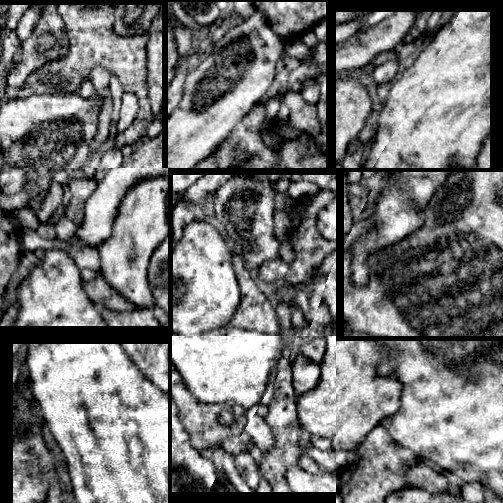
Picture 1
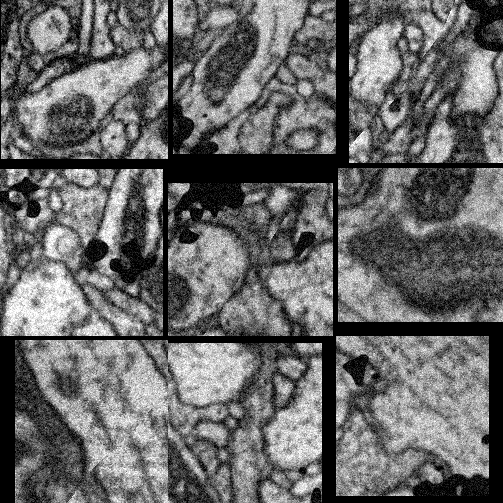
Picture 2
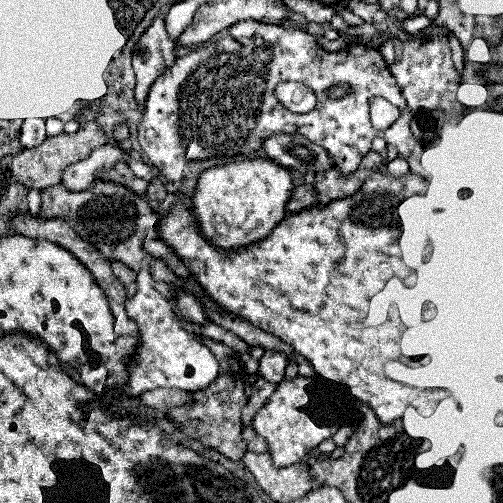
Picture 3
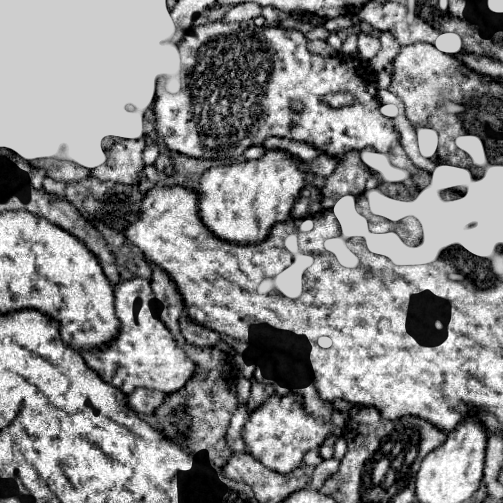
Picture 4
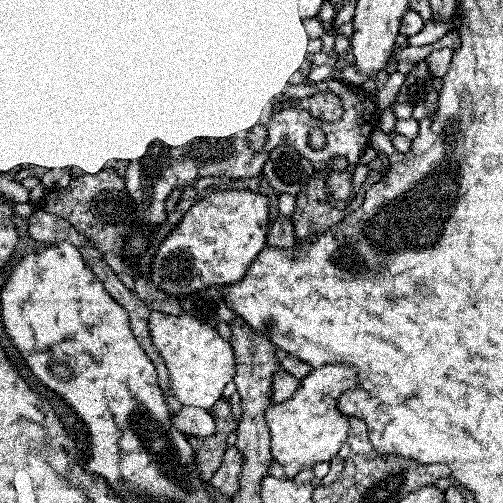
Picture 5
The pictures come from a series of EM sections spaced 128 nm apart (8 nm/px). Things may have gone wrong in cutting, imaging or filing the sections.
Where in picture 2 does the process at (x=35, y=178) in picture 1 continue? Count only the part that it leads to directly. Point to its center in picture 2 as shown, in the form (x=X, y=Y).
(x=68, y=109)

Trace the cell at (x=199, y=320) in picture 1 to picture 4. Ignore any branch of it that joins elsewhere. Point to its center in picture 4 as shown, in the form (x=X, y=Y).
(x=240, y=202)

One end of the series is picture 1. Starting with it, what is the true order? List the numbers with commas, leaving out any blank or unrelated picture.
1, 2, 5, 3, 4

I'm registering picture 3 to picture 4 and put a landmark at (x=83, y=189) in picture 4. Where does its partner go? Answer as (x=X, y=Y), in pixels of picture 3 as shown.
(x=78, y=200)

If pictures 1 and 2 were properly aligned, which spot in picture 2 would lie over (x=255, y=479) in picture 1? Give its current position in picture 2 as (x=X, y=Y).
(x=237, y=500)

